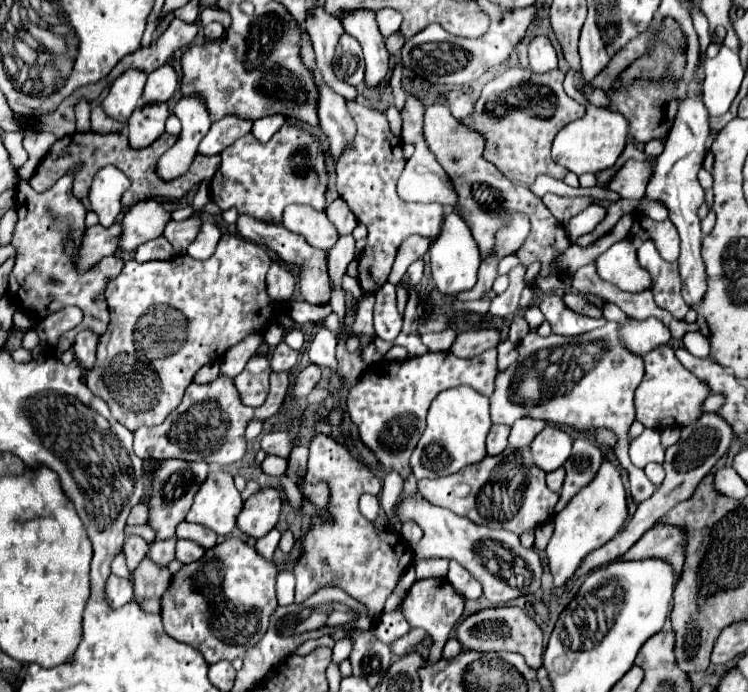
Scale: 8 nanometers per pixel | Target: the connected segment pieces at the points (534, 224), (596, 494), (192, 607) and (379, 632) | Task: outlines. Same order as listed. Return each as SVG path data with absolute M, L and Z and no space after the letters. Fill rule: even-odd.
M429 105L425 109L425 123L423 123L423 137L429 151L437 157L441 167L451 177L455 191L459 195L459 203L463 207L465 221L481 249L481 255L487 255L487 249L493 247L497 229L513 215L513 213L527 213L531 217L531 233L525 245L517 251L523 265L531 265L533 261L541 261L541 275L551 275L551 261L559 255L555 247L555 235L559 229L559 221L553 213L545 207L545 203L535 197L527 187L513 185L493 163L483 159L483 137L475 131L463 127L451 111L441 105Z
M603 459L597 475L593 477L593 481L589 485L585 485L567 505L563 511L559 511L553 519L555 523L555 533L545 549L547 559L549 559L549 569L553 573L553 585L555 589L563 589L565 583L569 581L569 577L577 571L579 563L583 561L583 557L605 545L609 539L613 539L617 535L617 531L625 525L627 521L627 491L625 485L621 481L621 473L619 469Z
M229 537L189 565L183 565L161 597L161 617L165 631L203 653L205 661L233 661L257 645L269 627L269 617L277 609L275 577L277 567L265 561L241 539Z
M395 609L391 613L383 613L381 619L375 619L371 631L373 635L385 643L385 645L391 645L393 641L397 641L401 635L407 635L409 633L409 623L401 617L401 611Z

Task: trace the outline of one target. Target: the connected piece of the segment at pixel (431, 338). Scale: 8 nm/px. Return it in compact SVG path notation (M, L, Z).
M445 329L441 333L429 333L429 335L423 335L423 345L429 349L429 351L449 351L451 343L455 341L457 333L453 329Z

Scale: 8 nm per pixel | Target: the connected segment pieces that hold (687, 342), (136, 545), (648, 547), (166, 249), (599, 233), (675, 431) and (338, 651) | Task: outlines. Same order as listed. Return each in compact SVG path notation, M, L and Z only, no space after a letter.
M699 331L687 333L683 337L683 345L695 357L709 357L709 339L703 333L699 333Z
M127 535L125 545L123 545L123 553L125 553L125 559L127 559L129 571L135 571L135 567L141 563L141 559L149 553L149 545L139 535Z
M657 523L621 559L661 557L661 559L669 559L673 569L681 573L685 559L685 543L687 543L687 533L683 529L679 529L677 525Z
M159 237L155 241L143 243L137 251L135 251L135 261L137 263L145 263L145 261L155 261L155 259L171 259L175 255L171 243L165 237Z
M619 199L619 201L615 201L615 203L611 203L609 207L607 207L607 215L605 215L605 219L595 227L595 231L591 231L589 235L583 235L579 241L577 241L577 245L579 247L589 247L589 245L593 245L595 241L599 241L601 237L605 237L607 233L611 233L611 229L617 225L617 221L625 215L625 213L633 213L635 209L637 209L637 201L627 201L627 199Z
M669 427L669 429L661 431L661 445L663 445L663 449L671 447L677 441L679 441L679 427Z
M349 635L339 639L333 647L333 663L341 663L343 659L349 657L349 651L353 649L353 643L349 643Z

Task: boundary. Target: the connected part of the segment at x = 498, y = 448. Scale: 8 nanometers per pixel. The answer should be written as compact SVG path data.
M493 425L489 435L487 435L487 455L499 455L507 447L507 437L509 437L507 425Z

